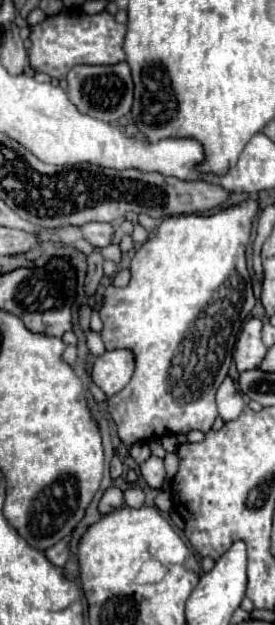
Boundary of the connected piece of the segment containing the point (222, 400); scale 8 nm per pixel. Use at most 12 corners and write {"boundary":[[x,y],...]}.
{"boundary":[[227,376],[217,390],[223,422],[235,420],[245,408],[237,384]]}

